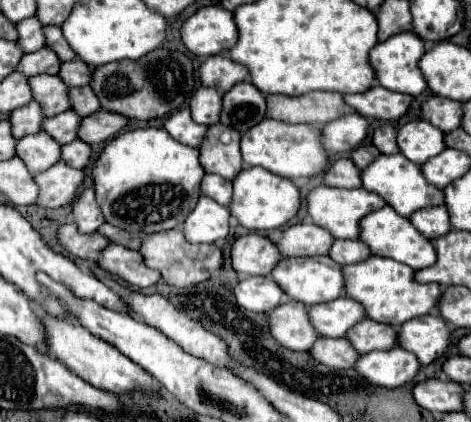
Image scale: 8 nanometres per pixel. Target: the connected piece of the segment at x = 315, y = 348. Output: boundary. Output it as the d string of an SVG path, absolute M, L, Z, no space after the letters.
M318 337L312 345L312 351L308 353L322 365L328 365L330 369L350 369L358 359L358 353L346 339Z

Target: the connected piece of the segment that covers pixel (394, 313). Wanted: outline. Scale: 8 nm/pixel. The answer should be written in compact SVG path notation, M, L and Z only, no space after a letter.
M368 257L366 261L344 265L344 293L346 297L358 301L364 307L364 313L368 319L386 323L392 327L402 325L404 321L422 317L424 313L434 311L438 305L438 299L442 295L440 285L436 283L416 283L414 271L408 265L402 265L398 261L392 261L388 257Z

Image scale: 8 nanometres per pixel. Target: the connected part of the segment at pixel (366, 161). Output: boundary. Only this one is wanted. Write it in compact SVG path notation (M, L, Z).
M360 145L358 149L352 151L352 161L358 169L364 169L368 167L376 157L380 155L380 151L374 147L374 145Z

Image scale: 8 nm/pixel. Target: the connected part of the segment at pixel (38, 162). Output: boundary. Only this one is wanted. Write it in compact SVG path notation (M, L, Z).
M40 131L16 141L16 157L20 157L24 165L28 165L28 171L36 175L60 161L60 145L52 141L48 133Z

